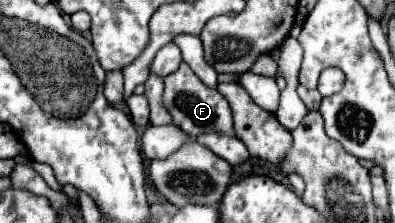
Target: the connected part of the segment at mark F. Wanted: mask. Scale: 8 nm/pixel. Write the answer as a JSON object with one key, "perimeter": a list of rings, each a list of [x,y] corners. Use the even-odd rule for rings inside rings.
{"perimeter":[[[182,62],[180,68],[164,78],[164,94],[162,94],[162,102],[168,110],[168,114],[174,118],[174,124],[178,128],[182,128],[186,134],[190,134],[192,138],[206,134],[206,132],[222,132],[226,136],[236,136],[234,134],[234,126],[232,126],[232,110],[226,102],[226,98],[216,90],[216,88],[208,88],[194,72],[192,68]]]}

